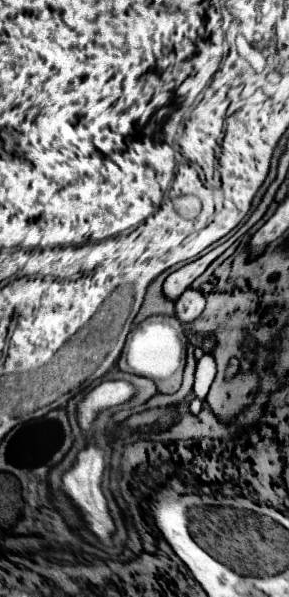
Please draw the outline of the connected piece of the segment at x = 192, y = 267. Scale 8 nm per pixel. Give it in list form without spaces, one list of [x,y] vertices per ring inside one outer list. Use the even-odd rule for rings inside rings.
[[[221,244],[221,246],[213,248],[211,252],[207,252],[205,256],[189,262],[189,264],[185,264],[183,268],[175,270],[173,274],[169,274],[169,278],[167,278],[165,284],[163,284],[163,298],[171,300],[171,302],[177,302],[179,296],[193,284],[193,280],[197,280],[197,278],[207,270],[207,266],[209,266],[219,254],[225,252],[225,248],[227,248],[227,244]]]

